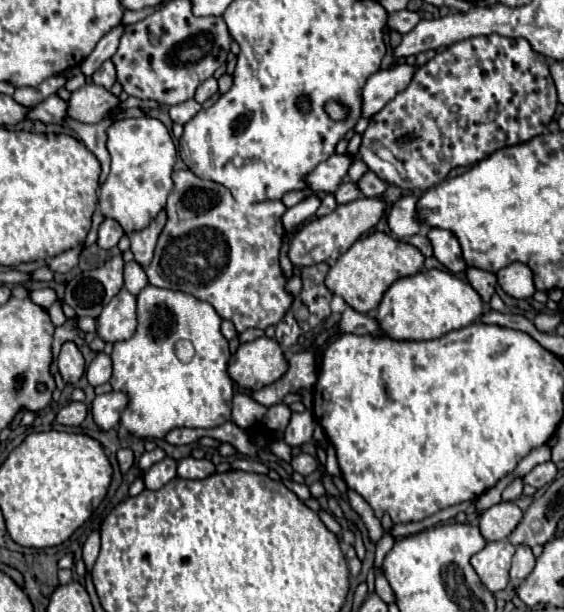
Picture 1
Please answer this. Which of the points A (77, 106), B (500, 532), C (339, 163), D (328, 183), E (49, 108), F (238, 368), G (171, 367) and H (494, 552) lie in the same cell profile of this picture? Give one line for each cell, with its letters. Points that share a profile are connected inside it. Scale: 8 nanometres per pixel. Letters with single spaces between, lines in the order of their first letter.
A
B
C D
E
F
G
H

